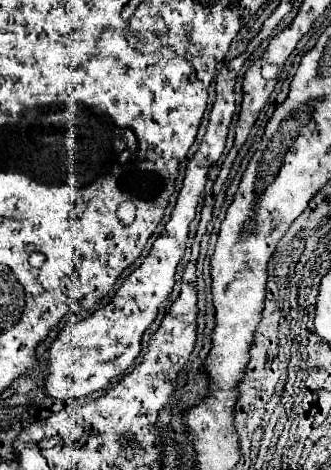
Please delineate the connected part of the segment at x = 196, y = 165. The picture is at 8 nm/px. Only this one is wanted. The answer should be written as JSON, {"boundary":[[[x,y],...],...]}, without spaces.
{"boundary":[[[247,50],[231,60],[227,68],[231,72],[219,72],[215,78],[215,92],[217,100],[209,114],[207,132],[199,144],[197,154],[187,164],[185,182],[177,196],[177,204],[171,212],[169,222],[165,224],[165,230],[159,234],[159,238],[153,242],[149,256],[129,274],[123,282],[123,286],[117,290],[113,300],[97,310],[93,316],[75,322],[67,326],[57,340],[51,344],[49,350],[49,378],[45,380],[45,390],[49,390],[49,396],[59,400],[73,400],[85,394],[91,394],[95,390],[103,390],[115,376],[121,376],[139,356],[141,352],[141,338],[147,332],[147,328],[157,318],[159,308],[165,304],[165,300],[171,296],[175,286],[175,268],[181,262],[185,254],[189,224],[195,218],[195,208],[199,202],[199,194],[203,192],[207,184],[207,176],[221,158],[225,150],[225,138],[231,124],[231,118],[235,114],[235,82],[241,70],[241,64],[249,58]]]}

